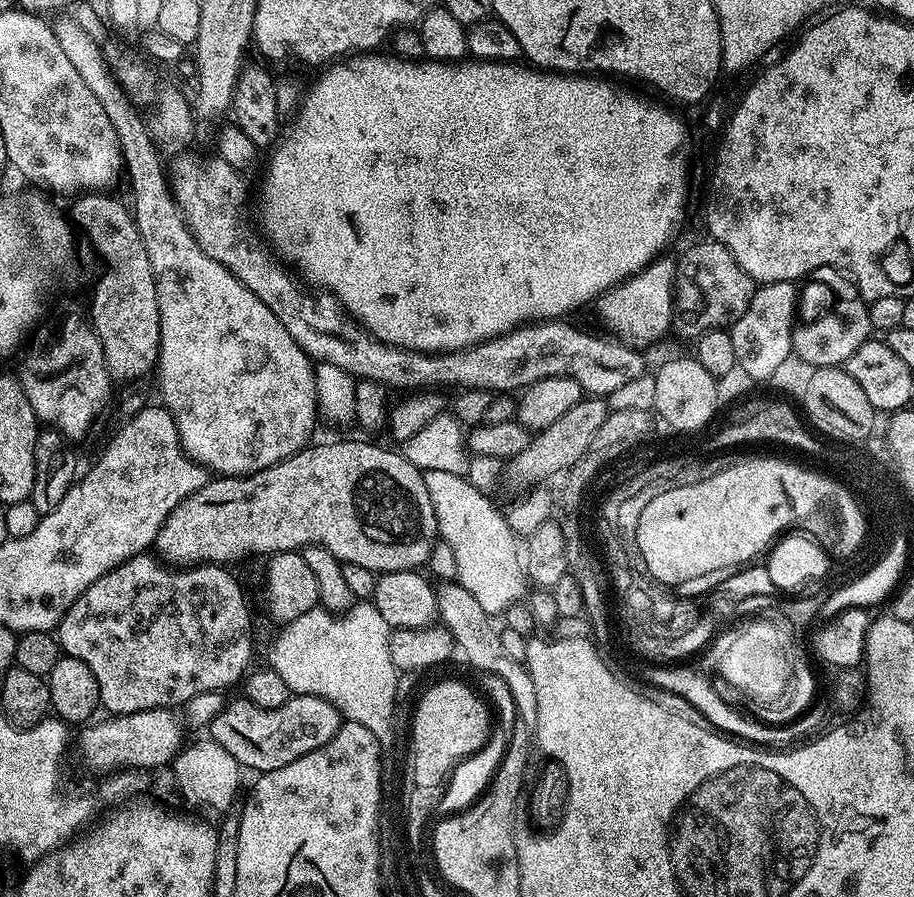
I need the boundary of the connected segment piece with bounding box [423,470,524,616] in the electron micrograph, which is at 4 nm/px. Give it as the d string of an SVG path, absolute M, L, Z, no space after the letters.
M444 470L423 473L423 482L434 508L437 533L454 552L457 583L470 591L484 612L497 616L508 601L519 596L524 583L522 560L517 554L518 540L507 517L492 504L490 496L476 489L467 477Z

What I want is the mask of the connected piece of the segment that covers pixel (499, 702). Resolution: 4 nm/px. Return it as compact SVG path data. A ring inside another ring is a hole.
M483 673L480 677L481 695L491 704L494 716L494 725L491 727L489 739L474 755L461 760L452 769L452 773L445 783L444 789L439 795L436 810L439 815L455 815L457 812L464 811L469 805L483 795L485 789L490 785L492 777L496 773L497 766L500 765L501 758L504 757L505 750L508 748L509 739L513 734L513 728L518 723L515 702L506 686L506 682L497 675Z

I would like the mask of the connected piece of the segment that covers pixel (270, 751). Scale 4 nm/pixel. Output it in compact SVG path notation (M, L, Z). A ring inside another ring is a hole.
M292 695L277 708L254 706L248 699L239 698L227 703L224 709L207 725L211 743L226 750L241 769L253 768L259 774L278 770L278 766L290 766L302 754L310 754L318 746L326 746L342 723L340 711L326 698Z

